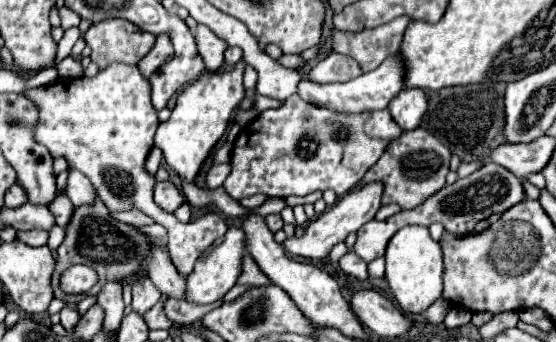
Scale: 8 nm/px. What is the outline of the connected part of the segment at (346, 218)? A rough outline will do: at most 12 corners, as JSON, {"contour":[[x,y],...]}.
{"contour":[[382,184],[342,196],[304,236],[286,238],[290,256],[326,258],[370,222]]}

